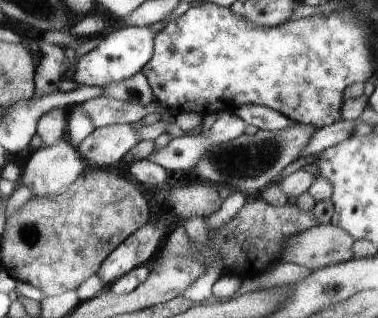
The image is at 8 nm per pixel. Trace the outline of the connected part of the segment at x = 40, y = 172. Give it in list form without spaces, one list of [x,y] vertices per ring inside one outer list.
[[[63,136],[51,146],[34,150],[23,166],[21,182],[35,198],[60,195],[68,190],[87,166],[76,153],[76,148]]]

